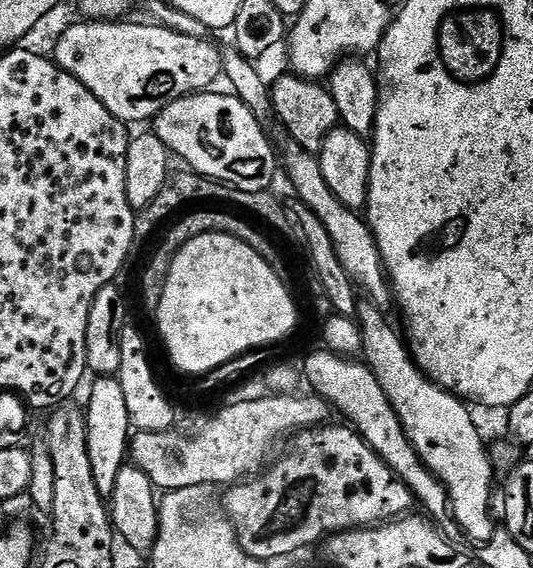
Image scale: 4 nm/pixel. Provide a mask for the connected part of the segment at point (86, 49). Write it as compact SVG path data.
M79 20L64 30L56 42L56 65L74 76L93 96L100 101L118 121L151 123L174 100L187 94L207 91L222 74L220 64L221 47L208 38L182 36L159 24L139 26L133 20Z

